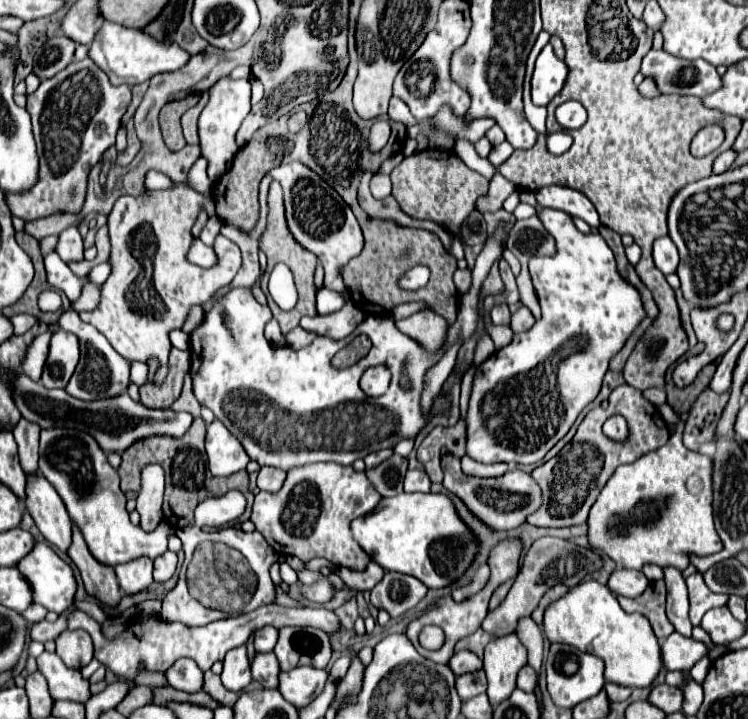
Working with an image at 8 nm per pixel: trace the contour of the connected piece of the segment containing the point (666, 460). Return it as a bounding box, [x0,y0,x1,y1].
[588,404,722,570]

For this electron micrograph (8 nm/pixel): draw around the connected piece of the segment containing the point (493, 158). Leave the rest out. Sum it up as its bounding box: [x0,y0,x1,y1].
[488,142,514,166]

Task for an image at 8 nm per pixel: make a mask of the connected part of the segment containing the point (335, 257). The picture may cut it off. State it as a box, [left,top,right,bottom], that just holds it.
[270,162,364,290]

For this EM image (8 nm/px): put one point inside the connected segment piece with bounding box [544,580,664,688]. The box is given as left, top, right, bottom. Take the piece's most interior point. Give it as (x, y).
(589, 617)

